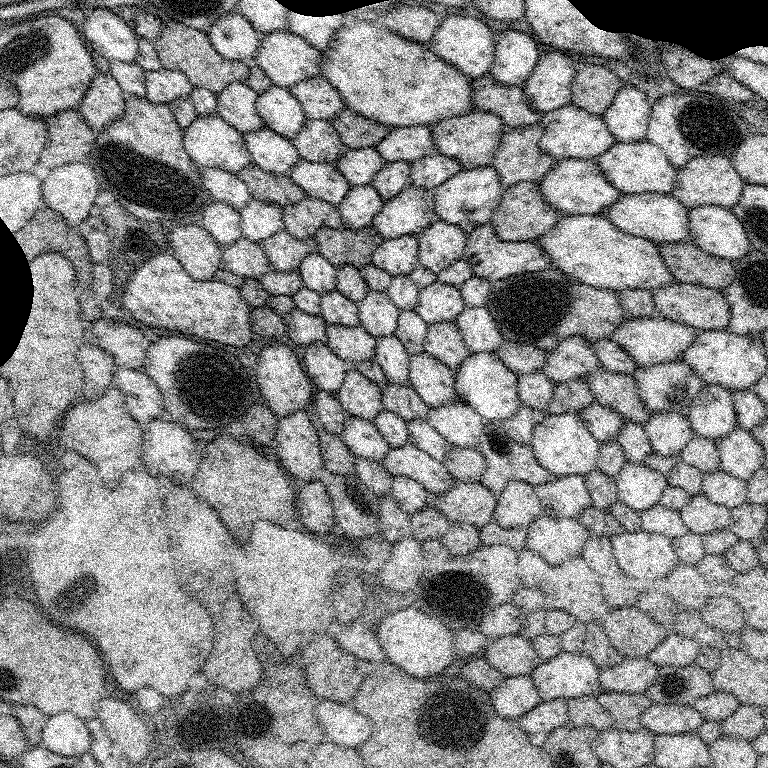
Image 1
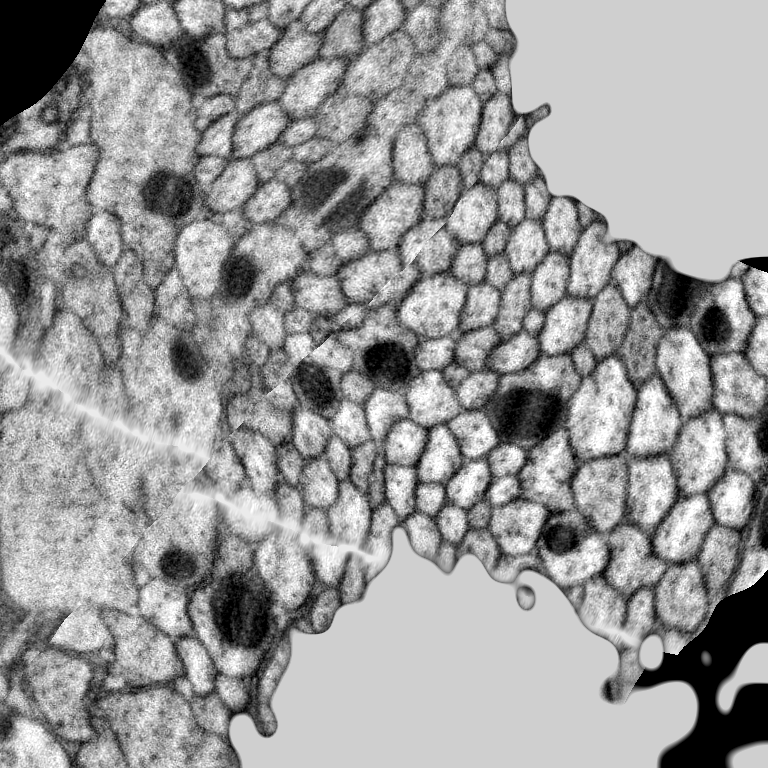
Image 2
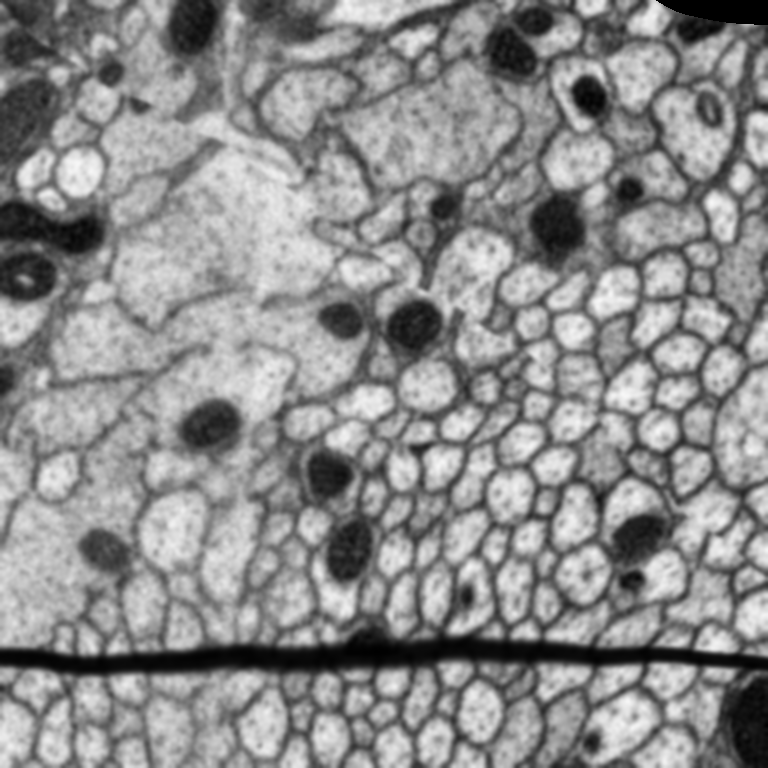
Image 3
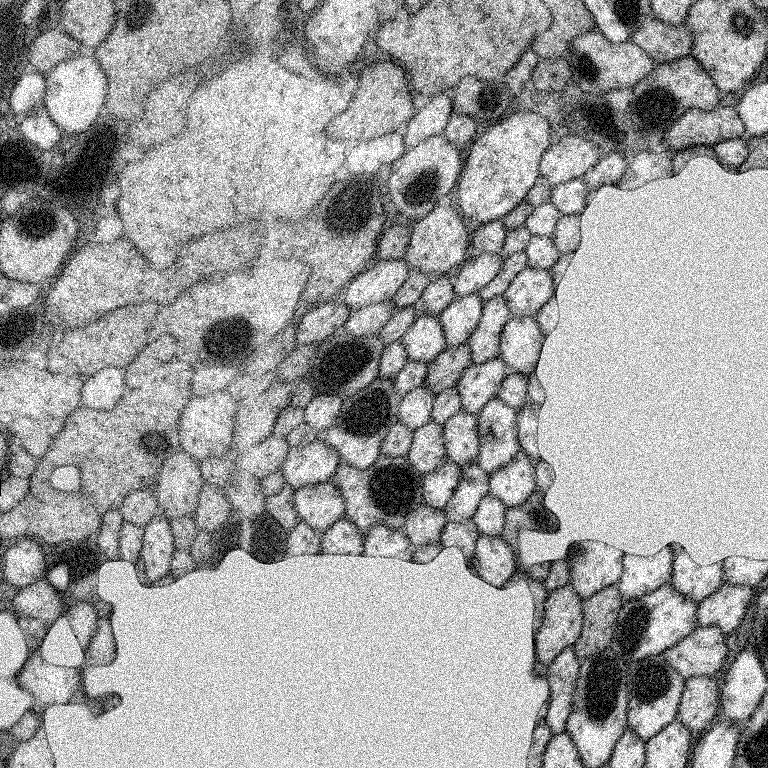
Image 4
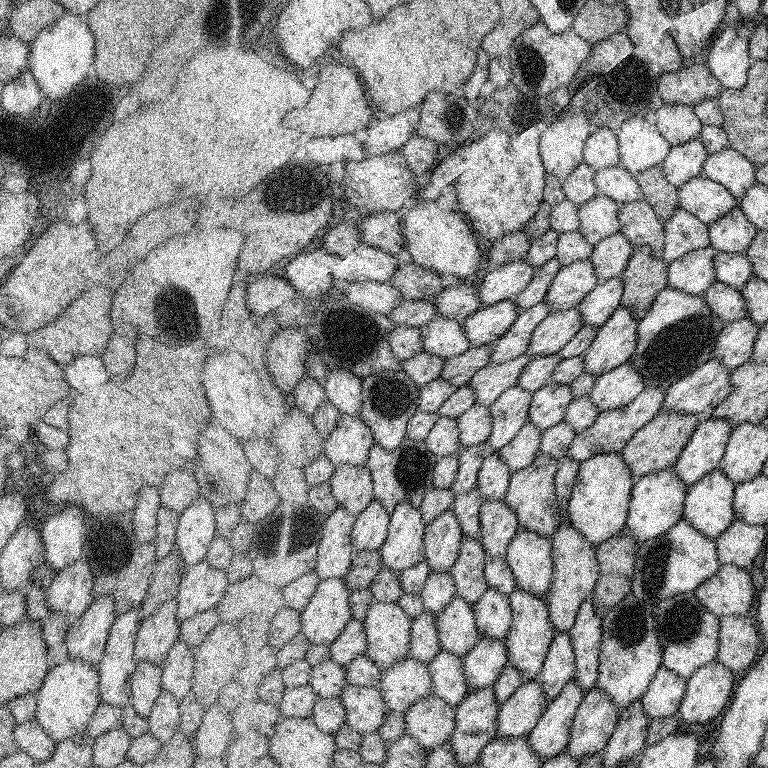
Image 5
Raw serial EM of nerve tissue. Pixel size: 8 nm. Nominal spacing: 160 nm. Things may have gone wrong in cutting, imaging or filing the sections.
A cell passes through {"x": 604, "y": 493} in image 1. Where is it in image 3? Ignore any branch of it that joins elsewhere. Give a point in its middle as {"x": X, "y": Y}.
{"x": 329, "y": 691}

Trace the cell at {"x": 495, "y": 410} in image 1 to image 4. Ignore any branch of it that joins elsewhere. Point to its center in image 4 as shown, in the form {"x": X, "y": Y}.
{"x": 439, "y": 487}

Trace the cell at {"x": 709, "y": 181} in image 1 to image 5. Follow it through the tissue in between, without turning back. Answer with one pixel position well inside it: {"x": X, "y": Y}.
{"x": 730, "y": 595}

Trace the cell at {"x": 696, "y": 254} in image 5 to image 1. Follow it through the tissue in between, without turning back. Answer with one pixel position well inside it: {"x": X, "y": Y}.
{"x": 359, "y": 207}

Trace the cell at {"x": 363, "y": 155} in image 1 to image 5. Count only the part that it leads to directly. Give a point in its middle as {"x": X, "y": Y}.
{"x": 735, "y": 269}

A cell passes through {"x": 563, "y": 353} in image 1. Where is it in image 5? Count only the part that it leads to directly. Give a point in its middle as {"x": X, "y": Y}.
{"x": 499, "y": 525}

